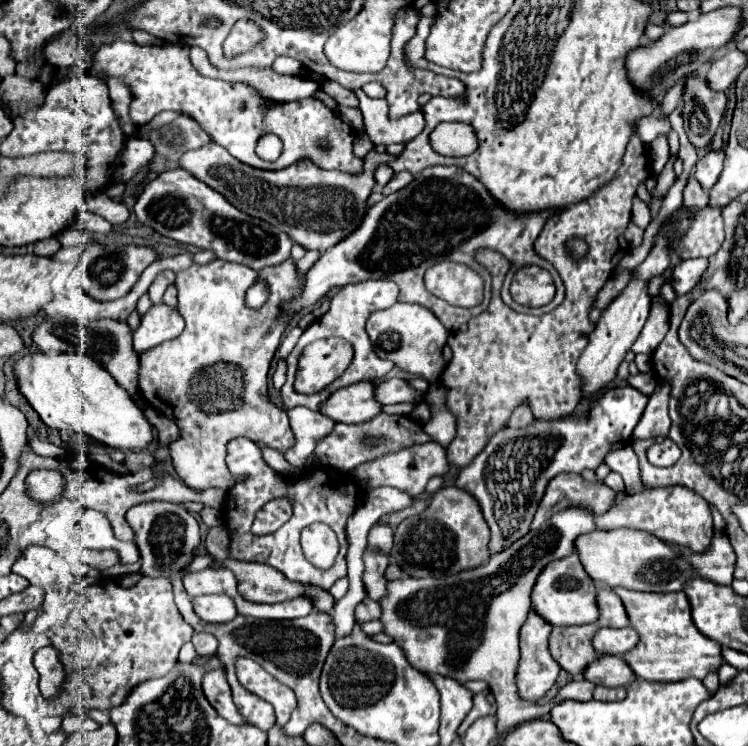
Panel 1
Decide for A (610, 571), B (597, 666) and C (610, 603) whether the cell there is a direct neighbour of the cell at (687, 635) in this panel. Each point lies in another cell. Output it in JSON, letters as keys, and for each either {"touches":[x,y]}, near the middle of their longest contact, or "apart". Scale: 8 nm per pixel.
{"A":{"touches":[647,591]},"B":{"touches":[629,667]},"C":{"touches":[622,604]}}

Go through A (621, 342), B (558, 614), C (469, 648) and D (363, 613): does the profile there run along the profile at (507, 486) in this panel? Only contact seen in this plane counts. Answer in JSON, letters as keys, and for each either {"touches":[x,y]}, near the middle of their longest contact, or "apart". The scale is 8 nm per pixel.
{"A":{"touches":[600,391]},"B":"apart","C":{"touches":[512,543]},"D":"apart"}

